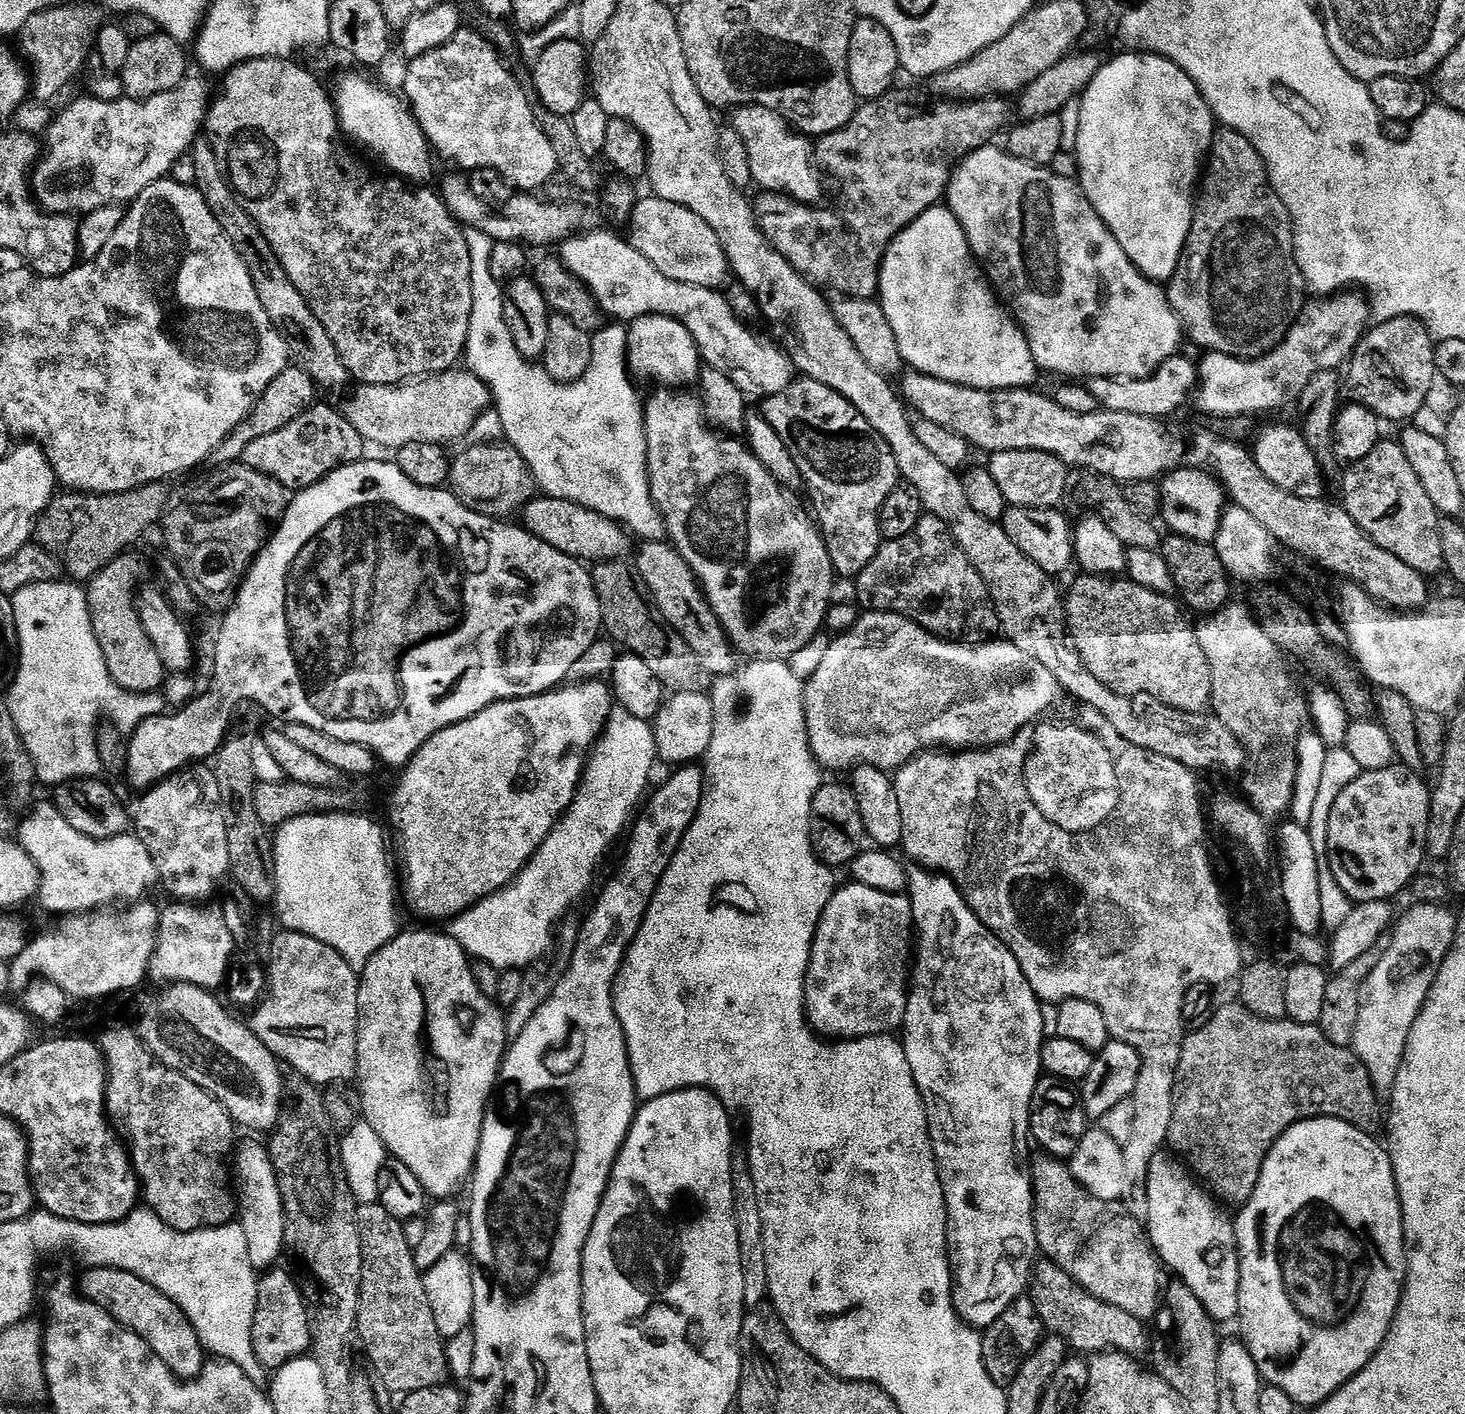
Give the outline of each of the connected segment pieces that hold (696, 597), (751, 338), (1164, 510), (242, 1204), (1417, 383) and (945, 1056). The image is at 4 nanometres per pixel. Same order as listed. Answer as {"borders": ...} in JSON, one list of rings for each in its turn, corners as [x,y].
{"borders":[[[[649,540],[641,545],[640,553],[637,554],[636,560],[634,559],[635,571],[639,572],[641,581],[651,592],[655,607],[658,606],[664,611],[669,625],[673,629],[678,626],[684,628],[688,636],[692,636],[692,624],[704,624],[704,628],[710,626],[716,615],[708,605],[708,599],[705,598],[686,558],[682,558],[678,549],[664,540]]],[[[582,232],[564,240],[559,245],[558,255],[588,287],[605,317],[631,322],[655,313],[673,316],[689,328],[696,341],[708,336],[707,363],[726,372],[748,398],[767,398],[786,390],[792,383],[793,357],[789,353],[787,356],[778,345],[763,340],[758,333],[751,332],[738,312],[732,309],[731,302],[723,296],[723,291],[666,278],[666,274],[658,270],[655,260],[641,254],[635,243],[627,244],[612,232]]],[[[1183,467],[1169,472],[1159,481],[1161,504],[1159,515],[1168,523],[1168,532],[1197,540],[1199,544],[1212,544],[1219,529],[1220,517],[1226,509],[1223,484],[1202,468]]],[[[244,1139],[239,1143],[234,1158],[234,1184],[240,1223],[243,1226],[248,1249],[257,1269],[266,1270],[275,1265],[286,1246],[287,1220],[281,1200],[280,1184],[267,1145],[261,1141]]],[[[1399,316],[1365,331],[1346,368],[1347,383],[1356,387],[1355,399],[1384,422],[1418,415],[1432,392],[1432,383],[1438,380],[1436,347],[1427,324],[1415,316]]],[[[916,866],[916,869],[913,867],[908,873],[906,895],[912,902],[912,918],[914,932],[918,937],[918,947],[914,952],[914,967],[910,972],[908,1005],[902,1025],[902,1033],[904,1032],[902,1043],[918,1090],[924,1097],[924,1106],[928,1109],[928,1128],[932,1132],[932,1149],[936,1151],[936,1165],[940,1168],[940,1181],[944,1183],[944,1197],[948,1207],[948,1246],[954,1269],[956,1307],[973,1325],[991,1326],[996,1319],[1003,1316],[1003,1312],[1012,1303],[1021,1299],[1020,1295],[1023,1292],[1025,1295],[1040,1252],[1040,1239],[1036,1233],[1036,1195],[1032,1189],[1028,1140],[1030,1144],[1032,1099],[1036,1093],[1036,1083],[1042,1078],[1041,1048],[1046,1041],[1044,1012],[1040,1009],[1042,1001],[1030,986],[1016,955],[1008,949],[1008,945],[996,933],[991,932],[981,922],[980,917],[968,903],[968,898],[964,895],[960,885],[951,876],[941,874],[936,870],[929,870],[924,866]]]]}

